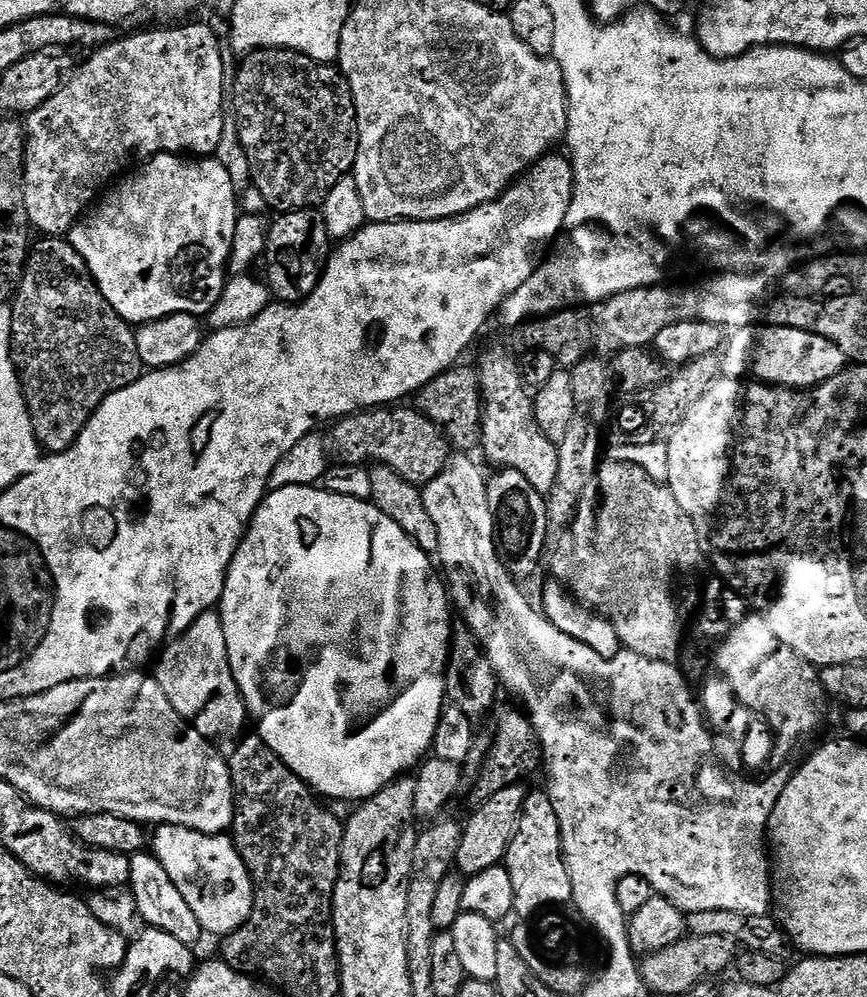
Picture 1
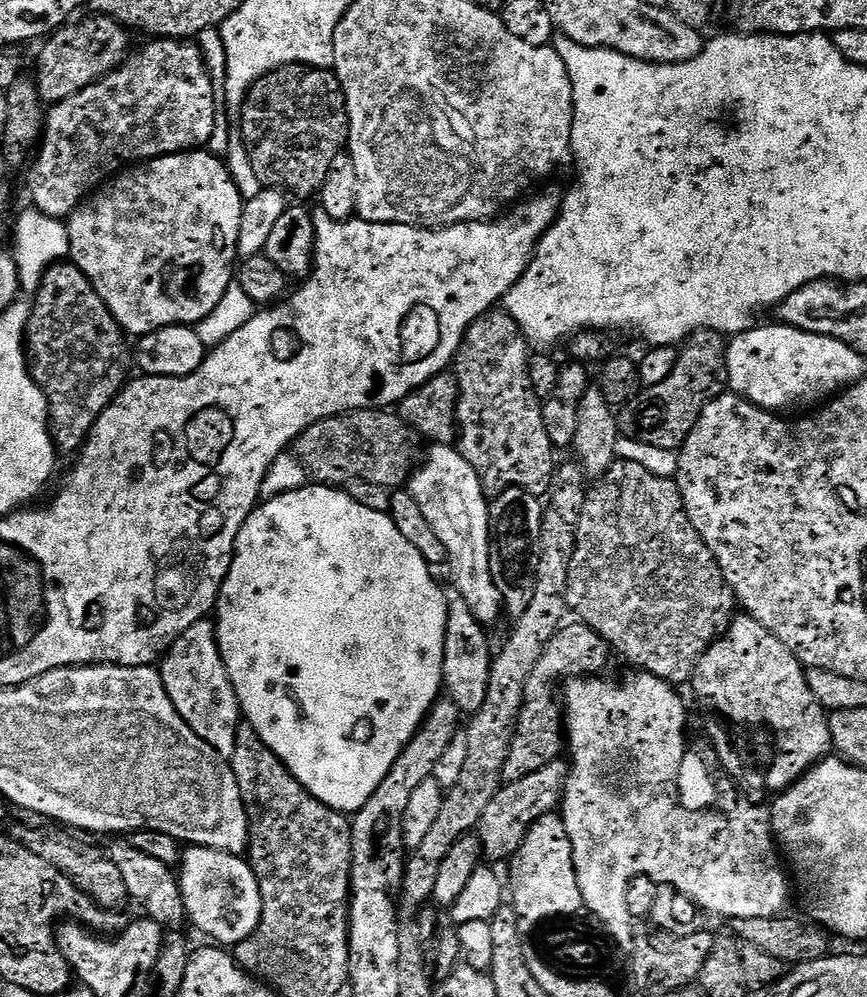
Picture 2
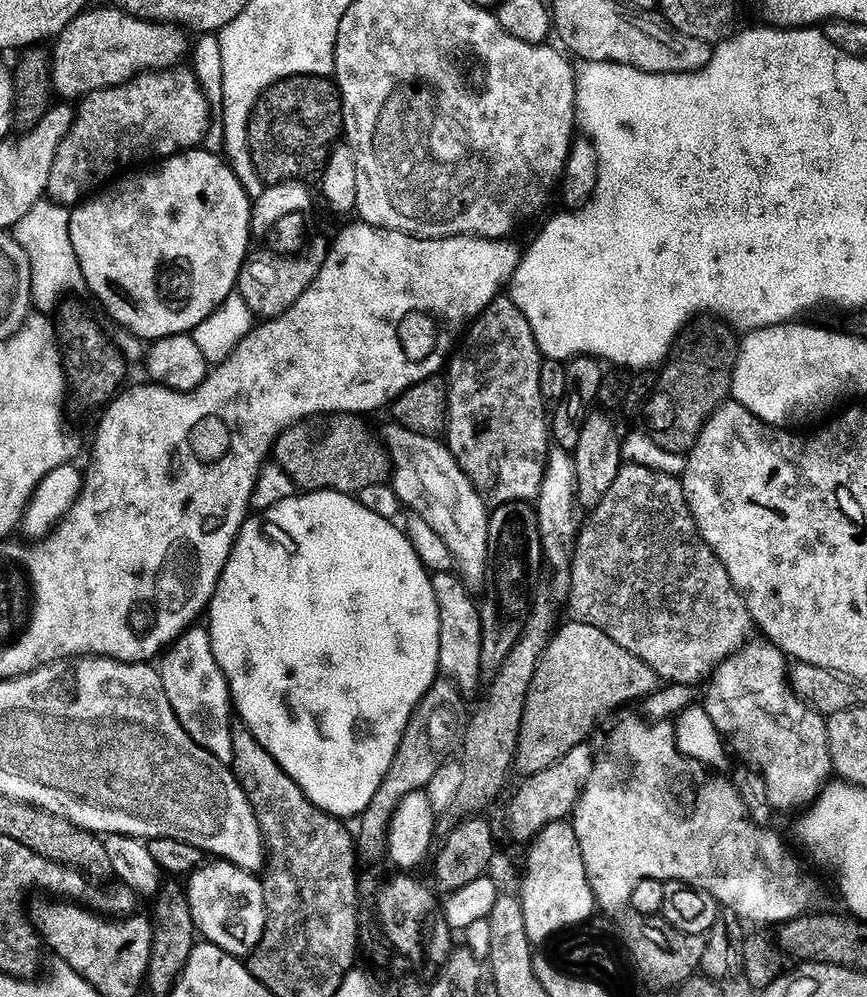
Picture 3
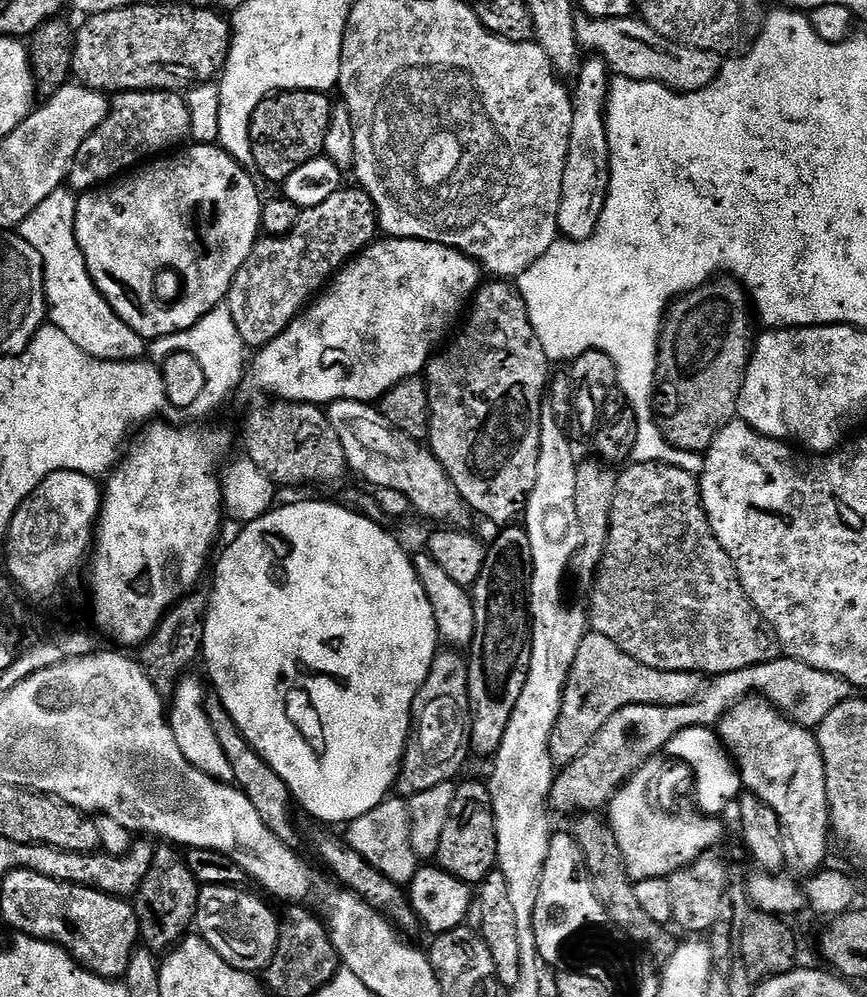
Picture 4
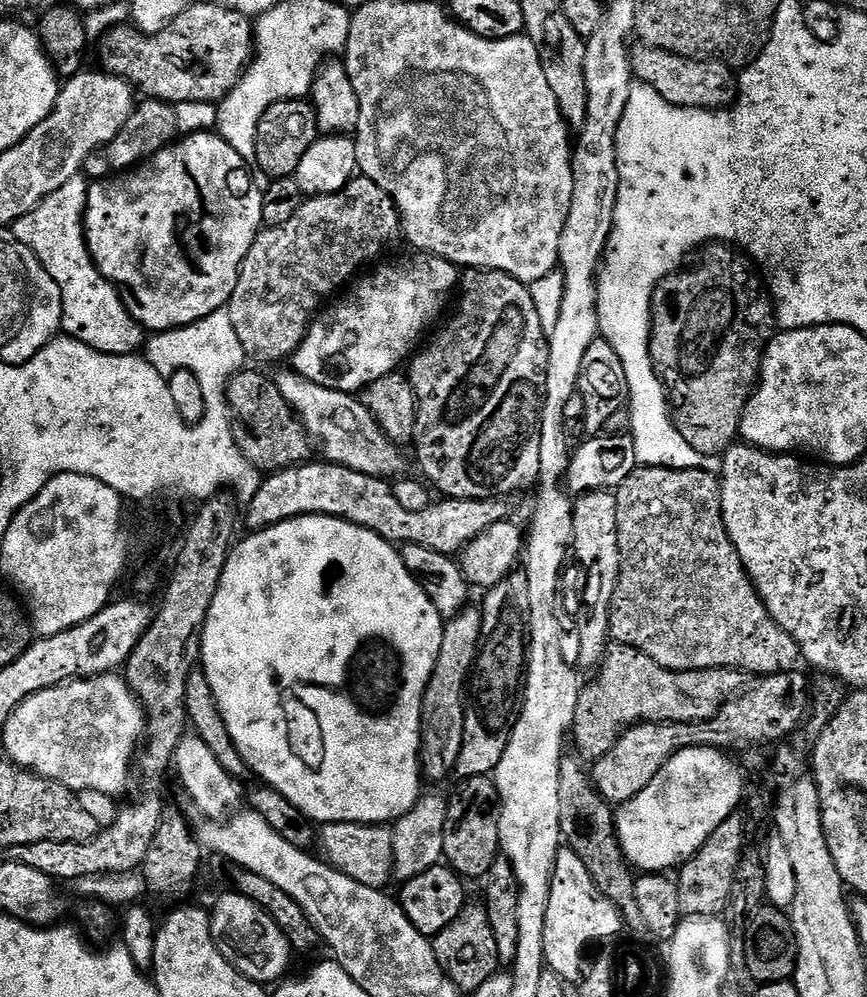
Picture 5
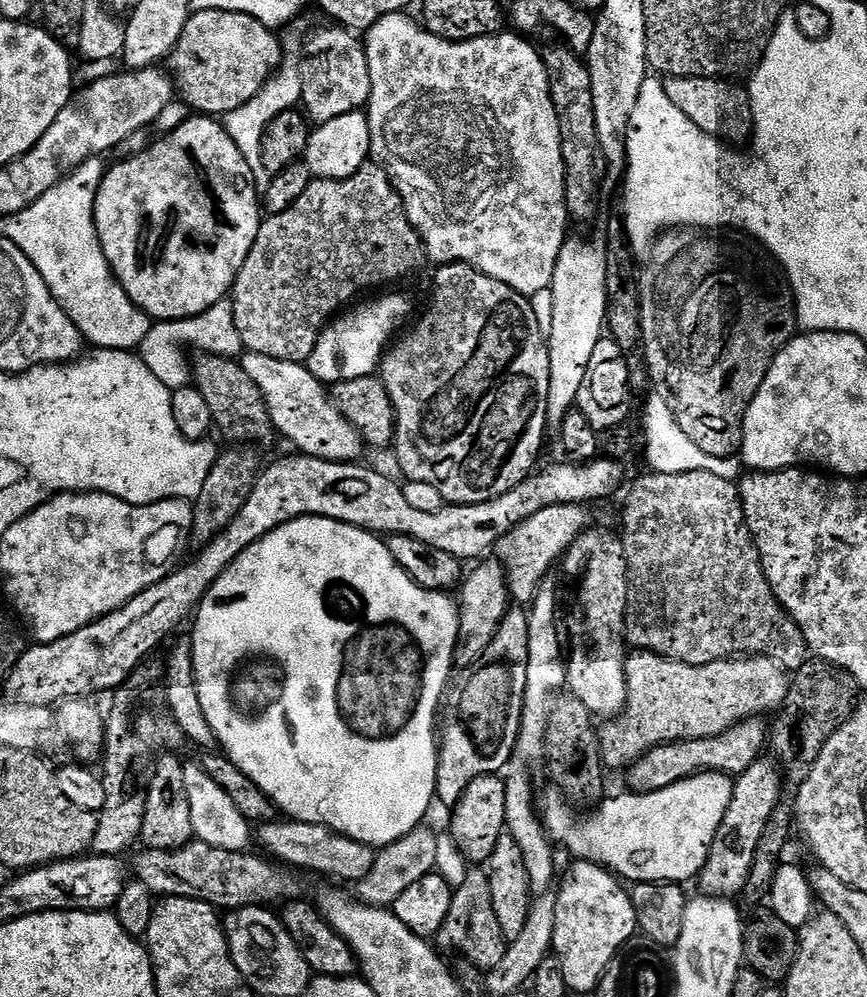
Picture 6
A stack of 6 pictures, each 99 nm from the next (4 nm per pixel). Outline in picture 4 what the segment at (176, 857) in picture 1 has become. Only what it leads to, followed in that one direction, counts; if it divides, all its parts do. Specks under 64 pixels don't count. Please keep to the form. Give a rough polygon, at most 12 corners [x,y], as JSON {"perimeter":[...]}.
{"perimeter":[[203,885],[194,928],[263,973],[281,921],[243,887]]}

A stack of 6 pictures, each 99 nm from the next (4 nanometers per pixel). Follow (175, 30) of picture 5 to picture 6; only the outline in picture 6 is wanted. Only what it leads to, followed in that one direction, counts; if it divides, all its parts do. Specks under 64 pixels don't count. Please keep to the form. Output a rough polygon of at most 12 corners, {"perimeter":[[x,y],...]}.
{"perimeter":[[193,11],[166,60],[179,99],[223,118],[280,64],[245,12]]}

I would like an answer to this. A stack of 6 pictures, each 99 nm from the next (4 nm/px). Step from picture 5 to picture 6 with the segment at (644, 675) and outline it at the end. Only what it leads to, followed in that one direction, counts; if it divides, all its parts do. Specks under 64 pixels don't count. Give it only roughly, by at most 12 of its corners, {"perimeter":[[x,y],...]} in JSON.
{"perimeter":[[636,650],[600,759],[714,738],[784,708],[765,656],[694,666]]}

